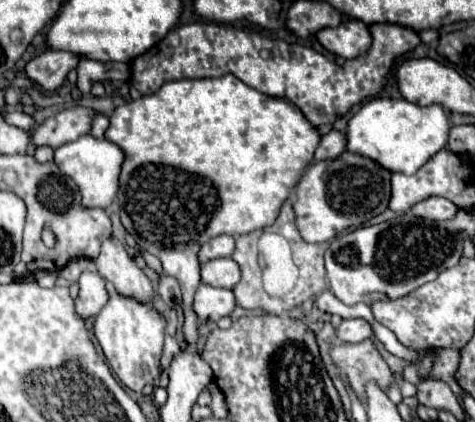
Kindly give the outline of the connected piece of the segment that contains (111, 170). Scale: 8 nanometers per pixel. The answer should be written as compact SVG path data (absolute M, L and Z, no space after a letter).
M86 134L74 142L68 142L54 150L54 162L60 168L62 176L68 176L80 190L84 208L106 208L112 204L118 190L118 176L124 162L124 152L108 140L96 140Z

